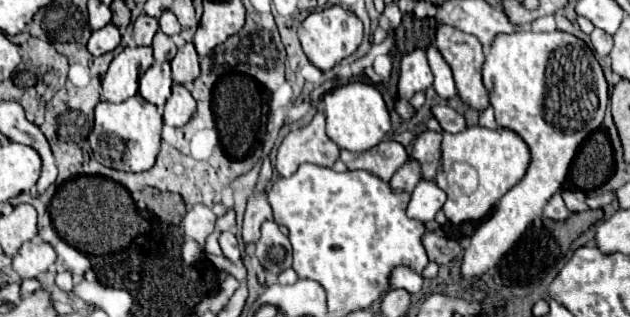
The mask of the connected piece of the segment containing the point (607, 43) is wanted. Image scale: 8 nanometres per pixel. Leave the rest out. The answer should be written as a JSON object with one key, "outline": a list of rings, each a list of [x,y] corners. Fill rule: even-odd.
{"outline":[[[595,29],[595,31],[591,33],[591,43],[593,43],[593,49],[595,49],[595,53],[597,53],[599,57],[609,55],[611,49],[613,49],[613,37],[611,37],[609,33],[601,31],[601,29]]]}

